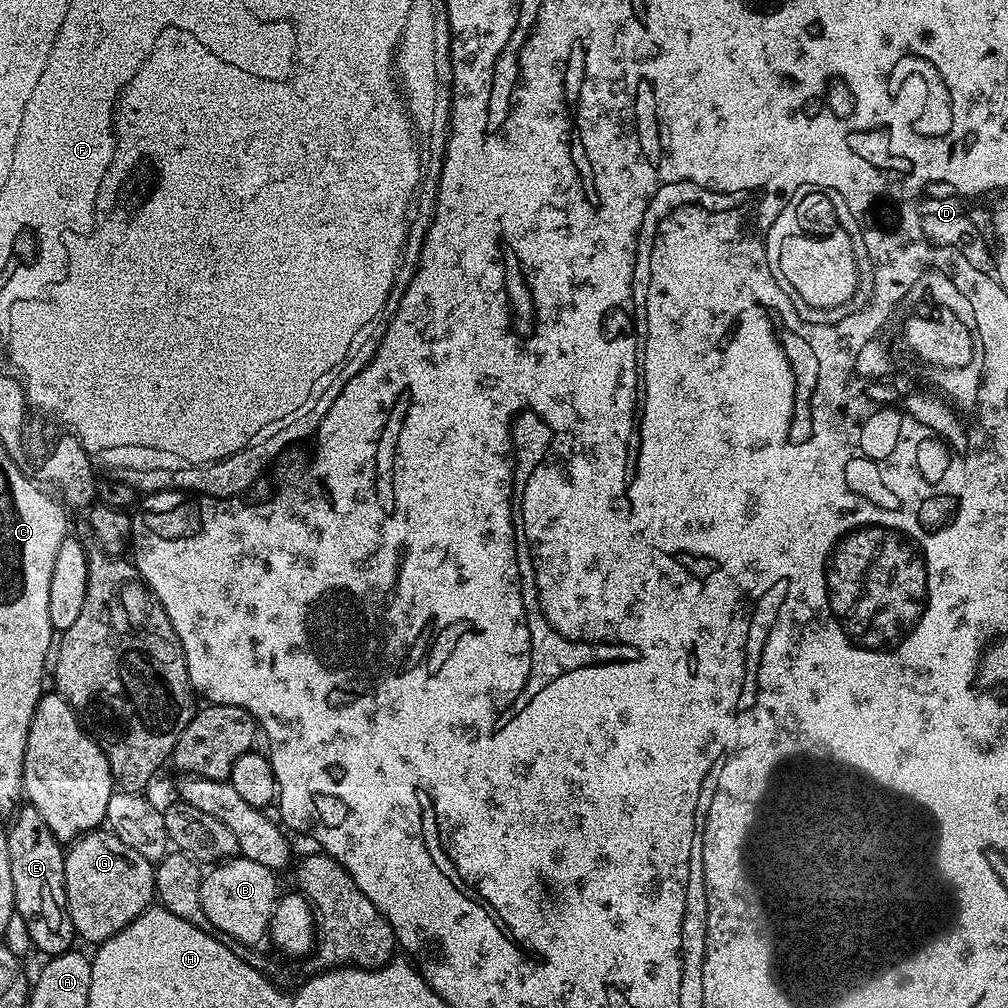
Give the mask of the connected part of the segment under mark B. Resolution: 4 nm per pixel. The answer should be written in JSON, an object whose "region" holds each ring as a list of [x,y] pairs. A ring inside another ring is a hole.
{"region":[[[241,856],[231,857],[213,868],[203,875],[197,887],[197,905],[201,917],[206,918],[211,929],[222,932],[220,934],[227,939],[232,938],[248,946],[260,943],[269,933],[278,901],[277,875],[268,867]]]}

